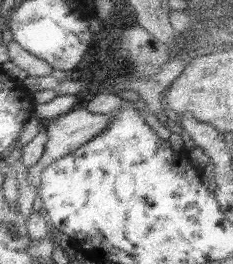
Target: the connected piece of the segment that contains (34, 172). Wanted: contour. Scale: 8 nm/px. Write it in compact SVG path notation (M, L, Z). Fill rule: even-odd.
M80 108L76 110L71 110L67 114L60 115L59 117L56 117L51 120L45 120L41 121L41 130L46 132L47 138L44 144L44 153L42 154L42 157L34 164L29 167L29 170L27 171L27 181L31 183L34 187L38 187L38 193L39 188L41 187L40 183L40 175L42 173L43 169L46 169L51 163L54 163L57 159L60 159L62 157L66 157L66 155L70 155L71 152L75 152L76 149L78 149L83 143L89 142L90 139L92 139L95 135L98 135L99 131L102 131L106 126L107 123L111 120L111 114L94 114L86 108Z

